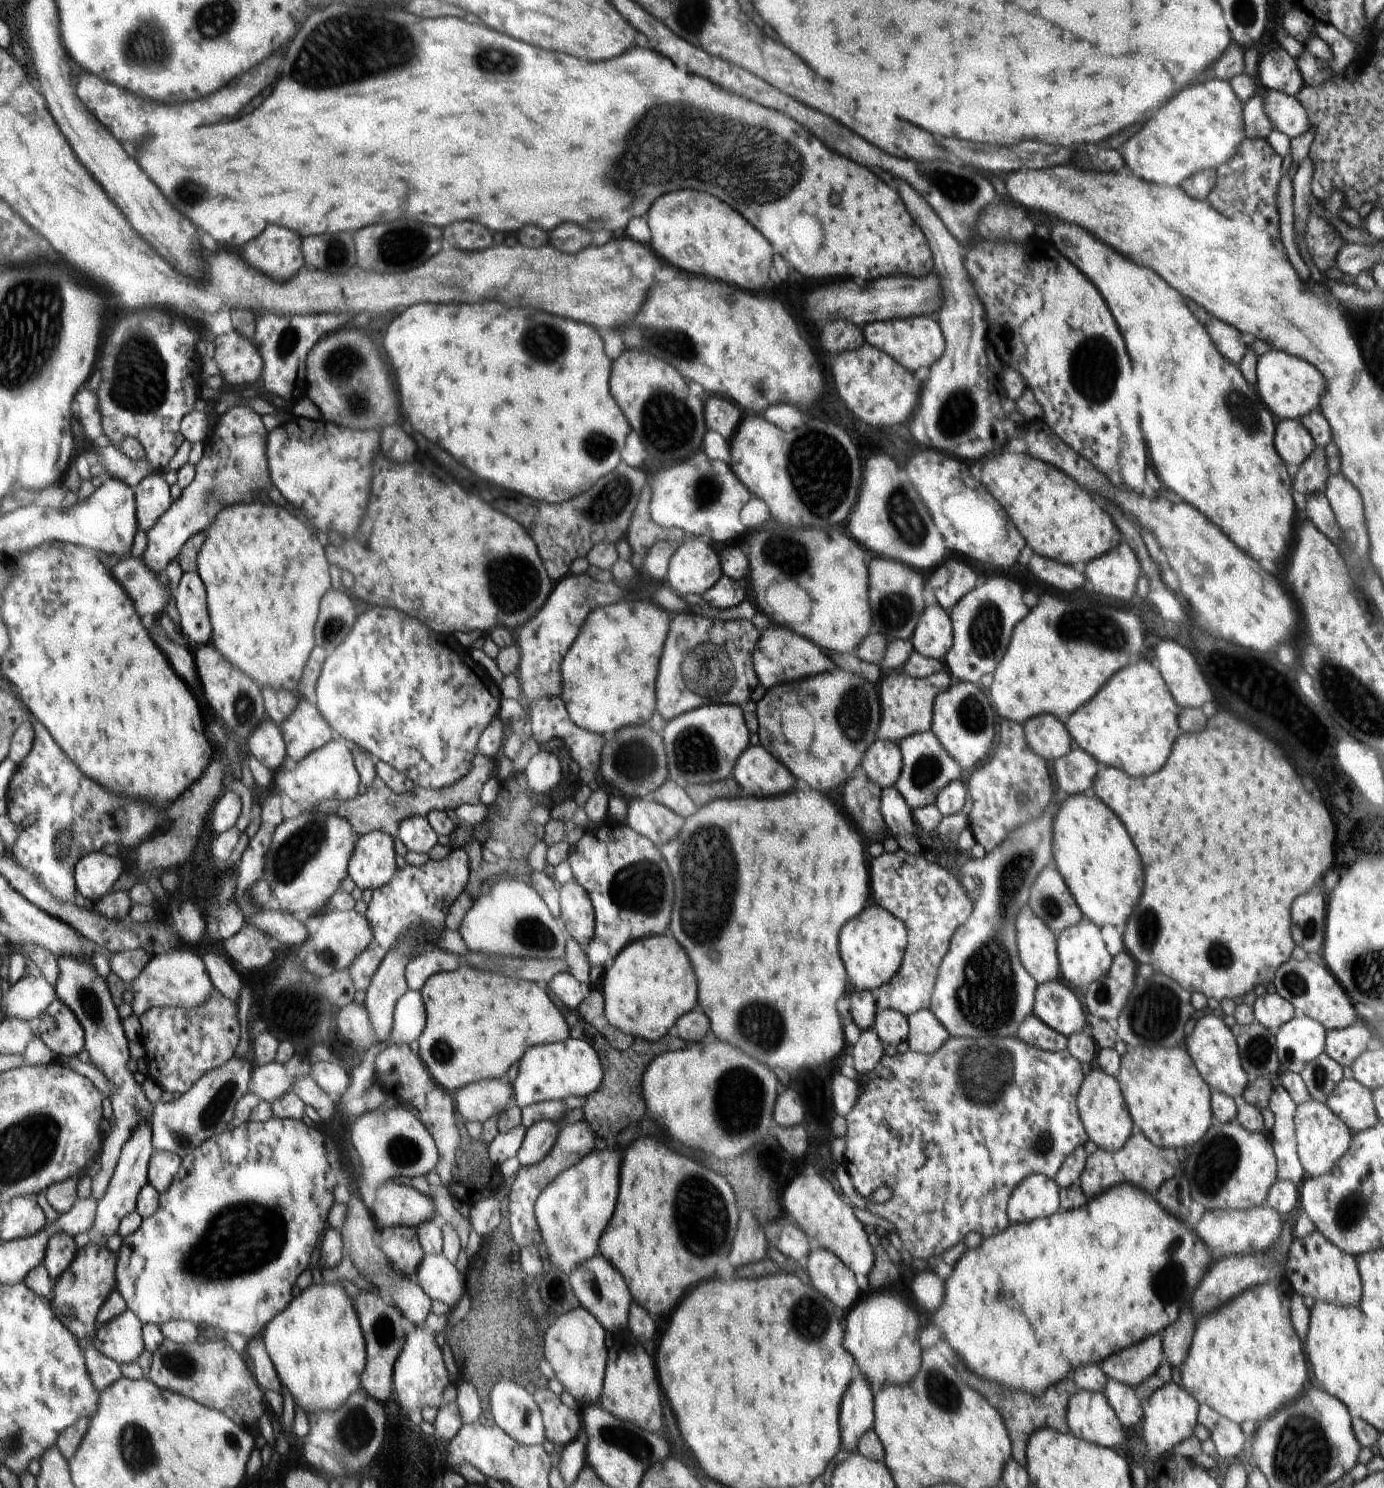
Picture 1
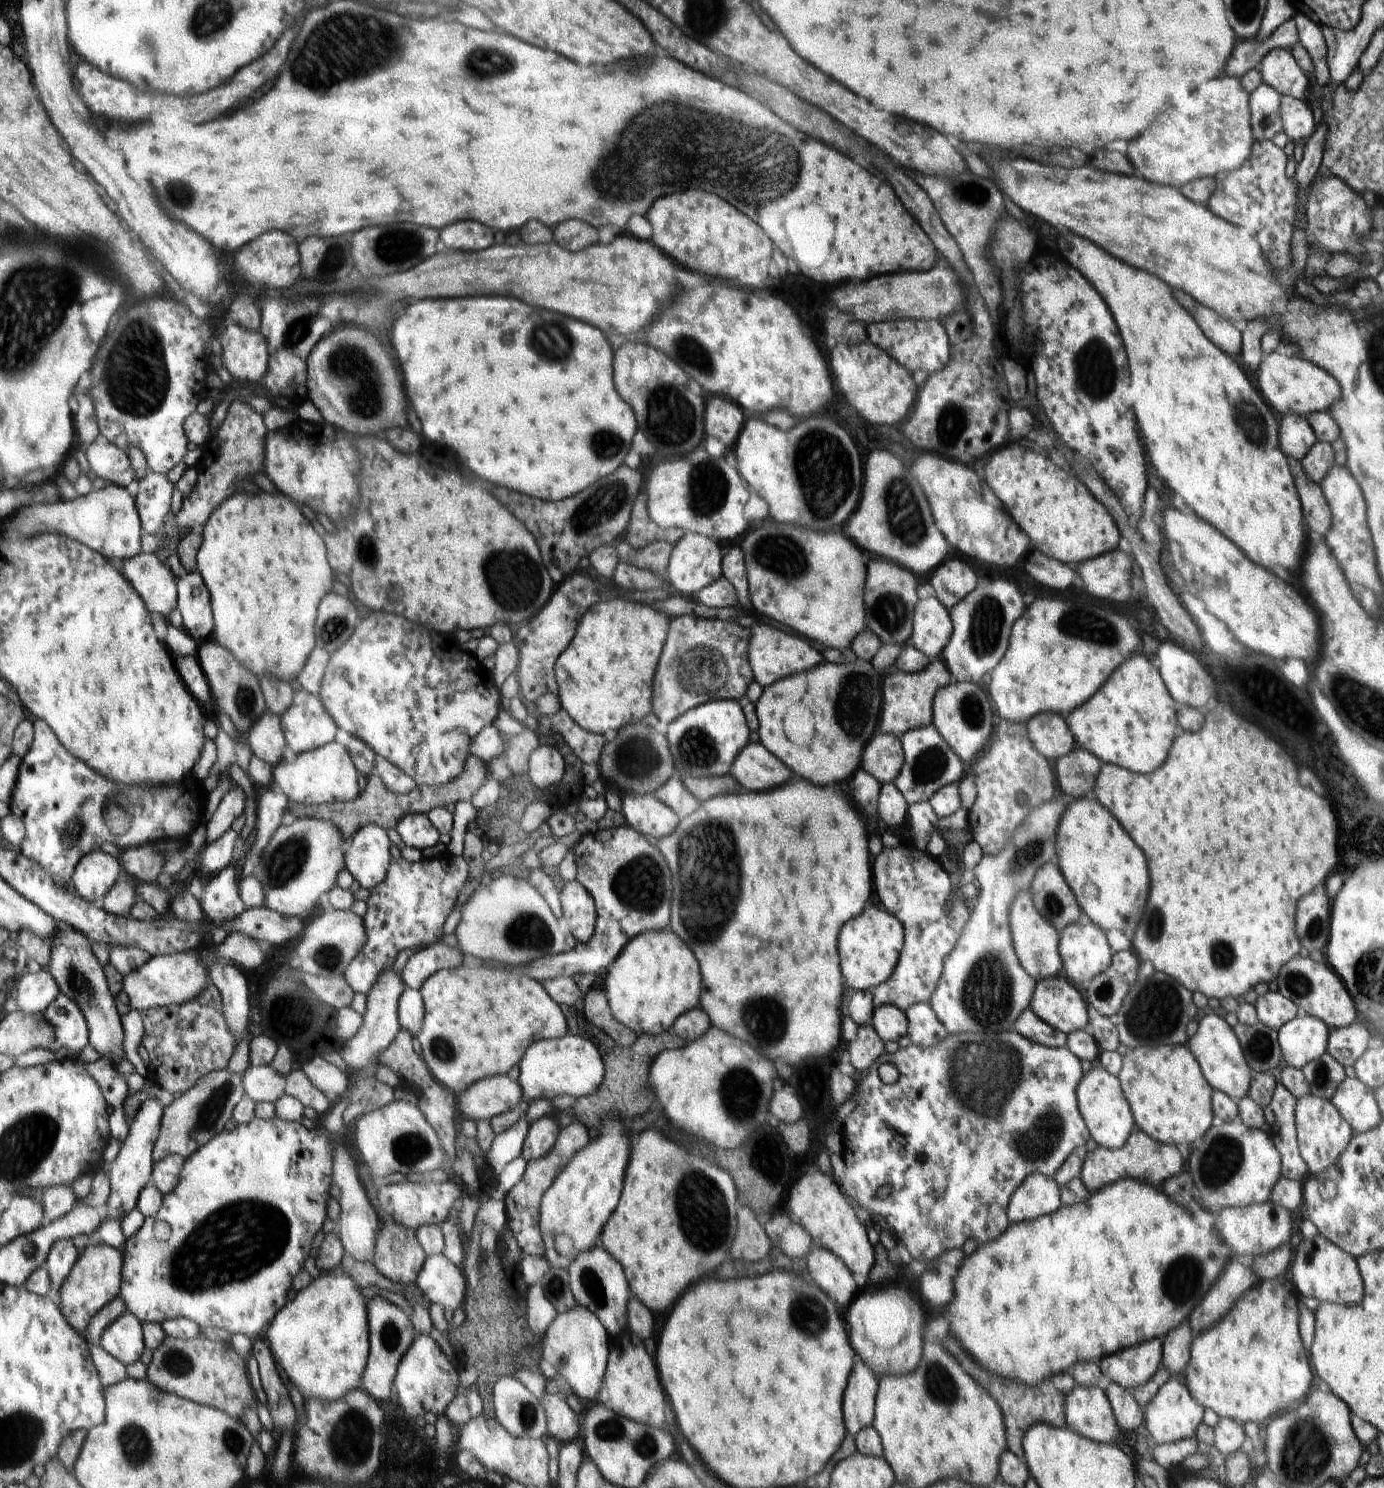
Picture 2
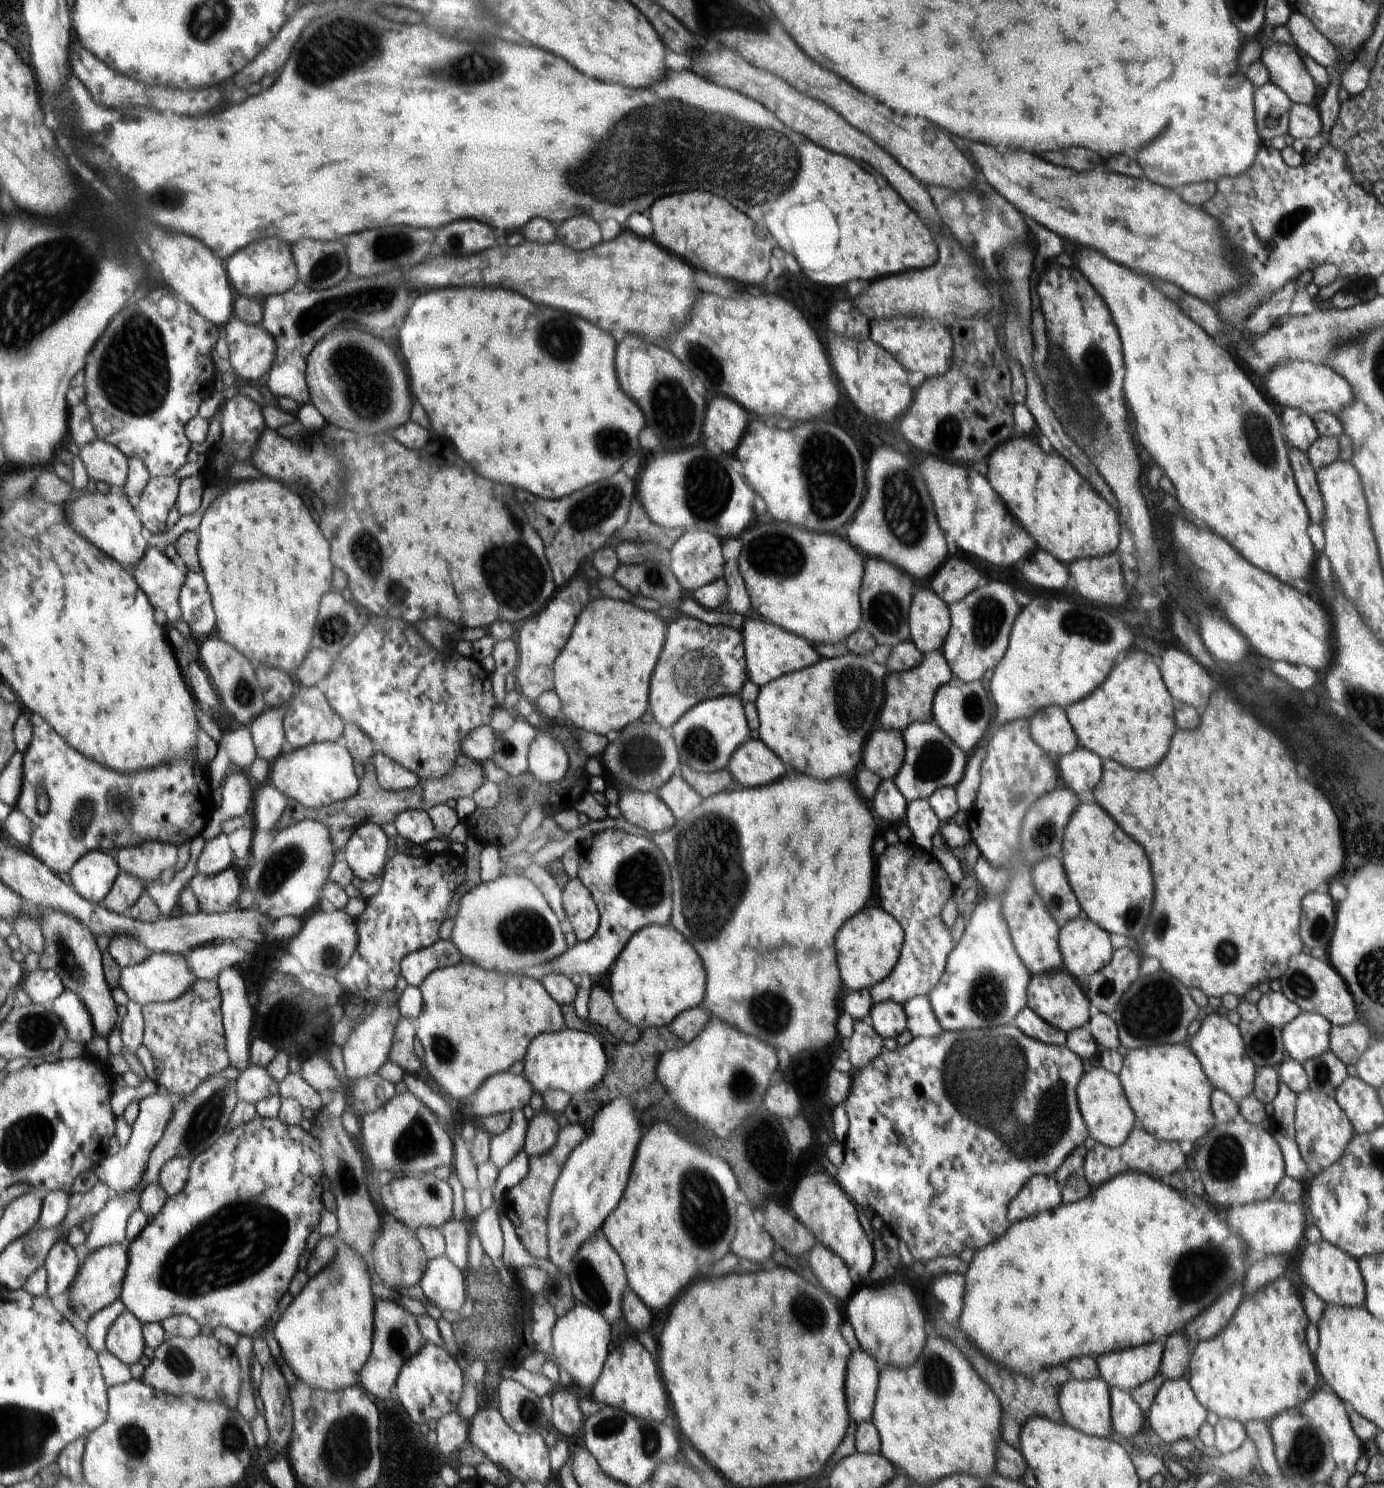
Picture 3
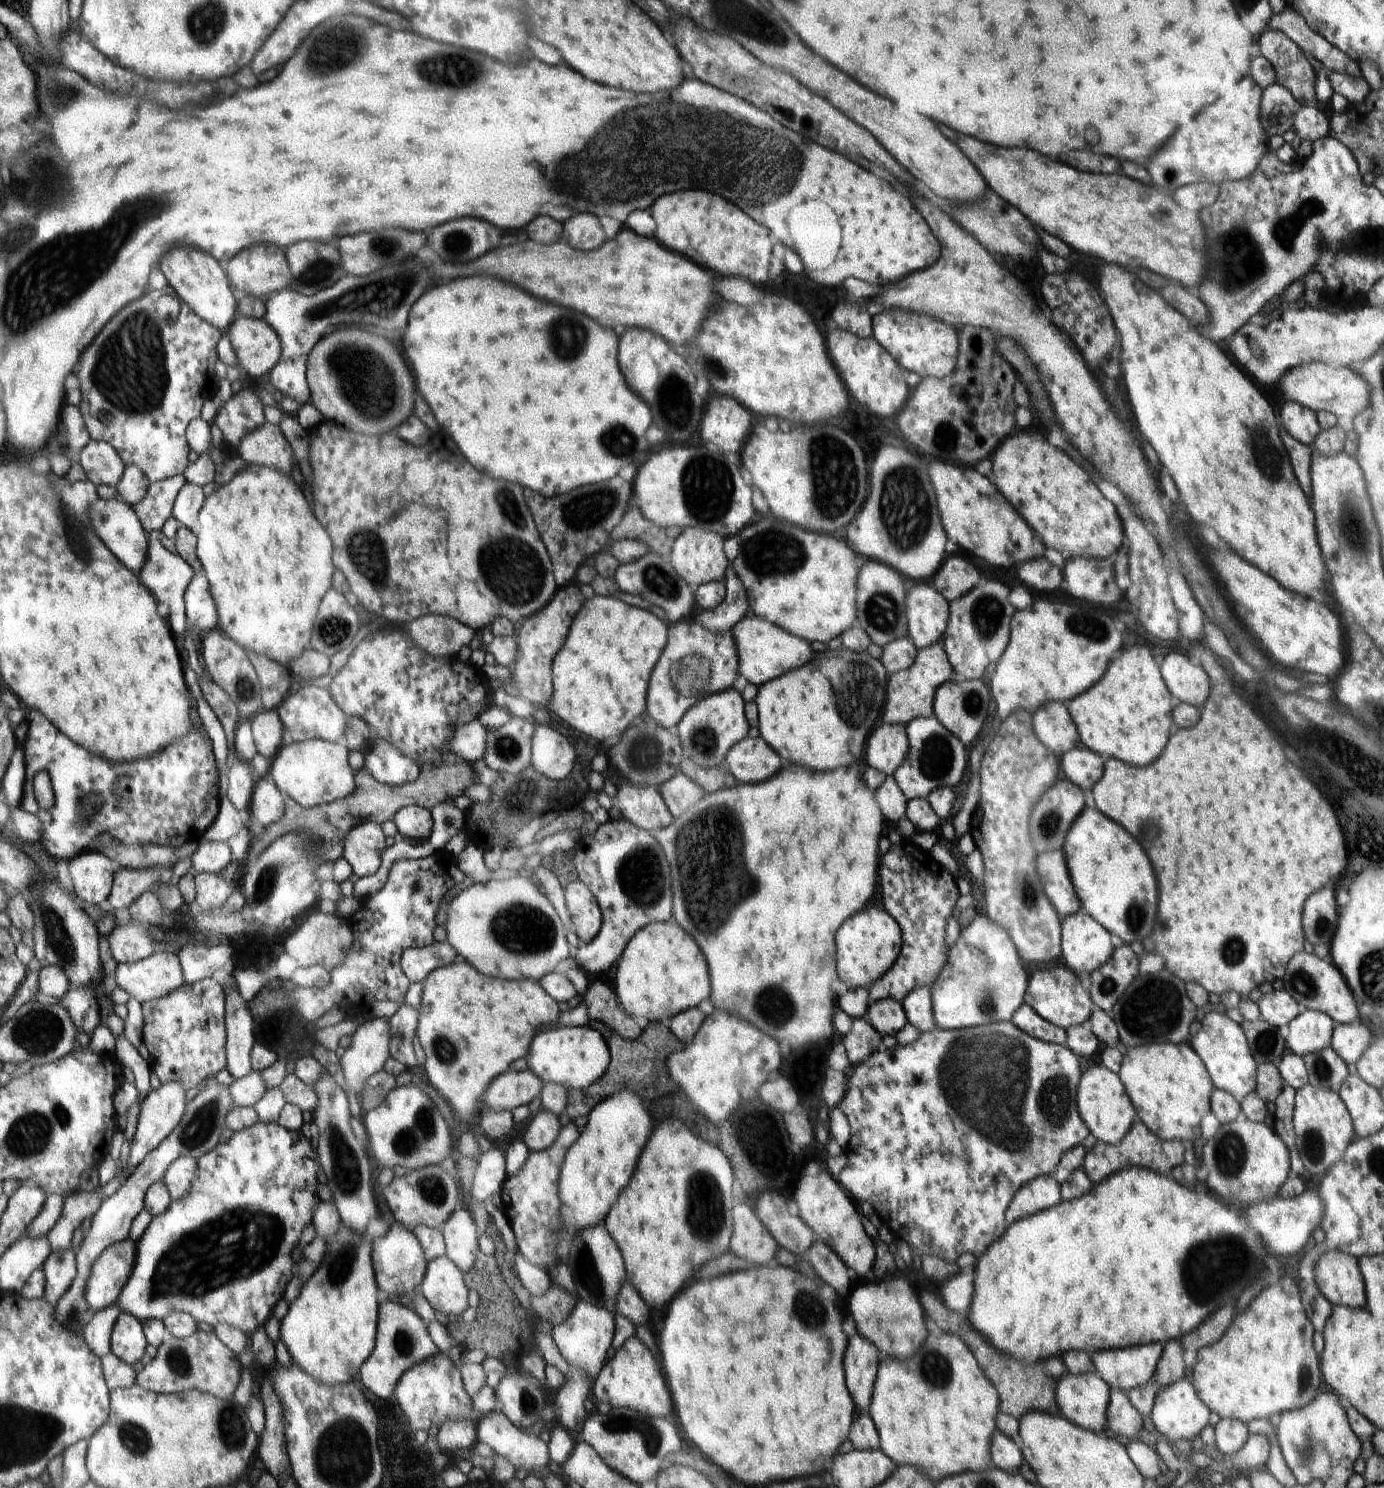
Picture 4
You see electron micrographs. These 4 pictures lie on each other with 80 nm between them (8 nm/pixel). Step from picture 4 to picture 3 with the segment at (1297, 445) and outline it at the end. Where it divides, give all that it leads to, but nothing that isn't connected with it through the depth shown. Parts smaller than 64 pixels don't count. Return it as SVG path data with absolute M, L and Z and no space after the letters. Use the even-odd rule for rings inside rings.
M1287 443L1286 446L1299 493L1309 512L1310 522L1322 527L1325 504L1315 477L1316 472L1310 464L1306 451L1290 447Z

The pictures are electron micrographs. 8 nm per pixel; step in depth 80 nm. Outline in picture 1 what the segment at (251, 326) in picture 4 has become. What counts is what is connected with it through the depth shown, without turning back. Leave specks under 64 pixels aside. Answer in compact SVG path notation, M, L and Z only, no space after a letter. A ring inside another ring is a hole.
M234 329L216 337L214 360L223 380L240 386L252 384L262 374L264 360L253 342Z

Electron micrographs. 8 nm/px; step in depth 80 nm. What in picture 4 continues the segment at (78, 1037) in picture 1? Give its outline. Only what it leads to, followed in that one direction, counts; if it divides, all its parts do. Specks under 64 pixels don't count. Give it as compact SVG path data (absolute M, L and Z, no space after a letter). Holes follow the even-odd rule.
M97 985L91 987L72 988L70 992L58 1000L71 1013L77 1027L92 1035L96 1027L103 1024L101 1008L97 997Z

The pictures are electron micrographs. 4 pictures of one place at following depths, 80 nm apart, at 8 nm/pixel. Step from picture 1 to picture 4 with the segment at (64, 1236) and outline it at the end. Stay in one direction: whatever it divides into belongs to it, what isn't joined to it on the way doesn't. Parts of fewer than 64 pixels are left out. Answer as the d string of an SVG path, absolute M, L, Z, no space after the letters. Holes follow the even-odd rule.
M72 1248L54 1251L44 1267L47 1274L45 1297L57 1306L79 1275L77 1253Z

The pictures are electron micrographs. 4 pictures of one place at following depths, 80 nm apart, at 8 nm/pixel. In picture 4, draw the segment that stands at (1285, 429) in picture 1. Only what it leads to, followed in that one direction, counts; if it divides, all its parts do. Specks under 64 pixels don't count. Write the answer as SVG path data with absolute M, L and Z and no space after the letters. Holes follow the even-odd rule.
M1288 400L1280 410L1280 422L1294 440L1308 446L1312 446L1321 431L1315 412Z

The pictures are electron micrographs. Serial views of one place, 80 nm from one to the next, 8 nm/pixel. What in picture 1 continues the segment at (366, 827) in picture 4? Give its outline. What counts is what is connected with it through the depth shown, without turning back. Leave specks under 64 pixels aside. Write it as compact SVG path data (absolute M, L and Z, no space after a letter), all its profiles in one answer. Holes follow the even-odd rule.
M370 831L359 837L349 868L355 886L373 891L394 878L397 866L393 839L382 831Z

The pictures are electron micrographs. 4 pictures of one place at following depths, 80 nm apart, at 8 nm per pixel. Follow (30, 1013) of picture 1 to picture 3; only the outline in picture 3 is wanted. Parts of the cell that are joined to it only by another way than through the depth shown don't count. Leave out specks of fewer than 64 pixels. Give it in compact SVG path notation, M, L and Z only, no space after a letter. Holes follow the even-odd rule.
M38 968L27 973L23 989L29 994L32 1003L50 1006L67 990L61 976L50 969Z

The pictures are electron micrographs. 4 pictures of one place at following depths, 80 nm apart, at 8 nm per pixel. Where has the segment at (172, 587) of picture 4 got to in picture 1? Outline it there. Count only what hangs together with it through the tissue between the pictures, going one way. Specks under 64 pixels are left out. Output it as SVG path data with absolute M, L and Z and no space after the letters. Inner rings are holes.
M124 557L112 570L128 596L138 600L138 612L142 612L142 616L146 614L148 618L156 618L160 614L165 614L164 607L167 605L169 592L174 593L169 589L167 583L163 585L159 581L157 575L145 565L141 558Z

